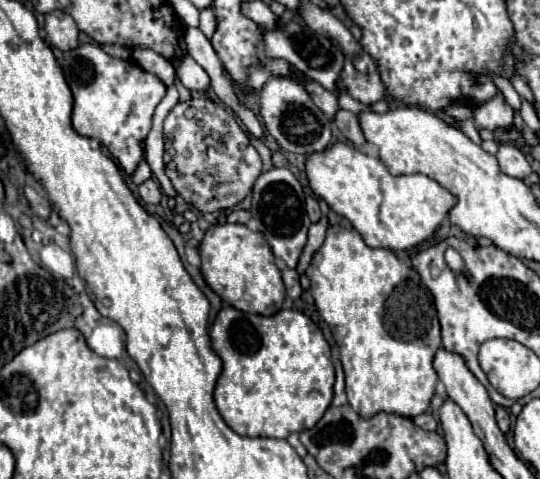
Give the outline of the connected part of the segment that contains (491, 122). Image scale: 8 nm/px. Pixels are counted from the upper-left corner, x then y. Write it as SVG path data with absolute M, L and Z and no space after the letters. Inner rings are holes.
M496 94L494 98L490 98L488 102L480 104L474 112L474 124L476 128L500 128L500 126L508 126L512 122L512 114L514 110L510 108L510 104L506 104L502 94Z

